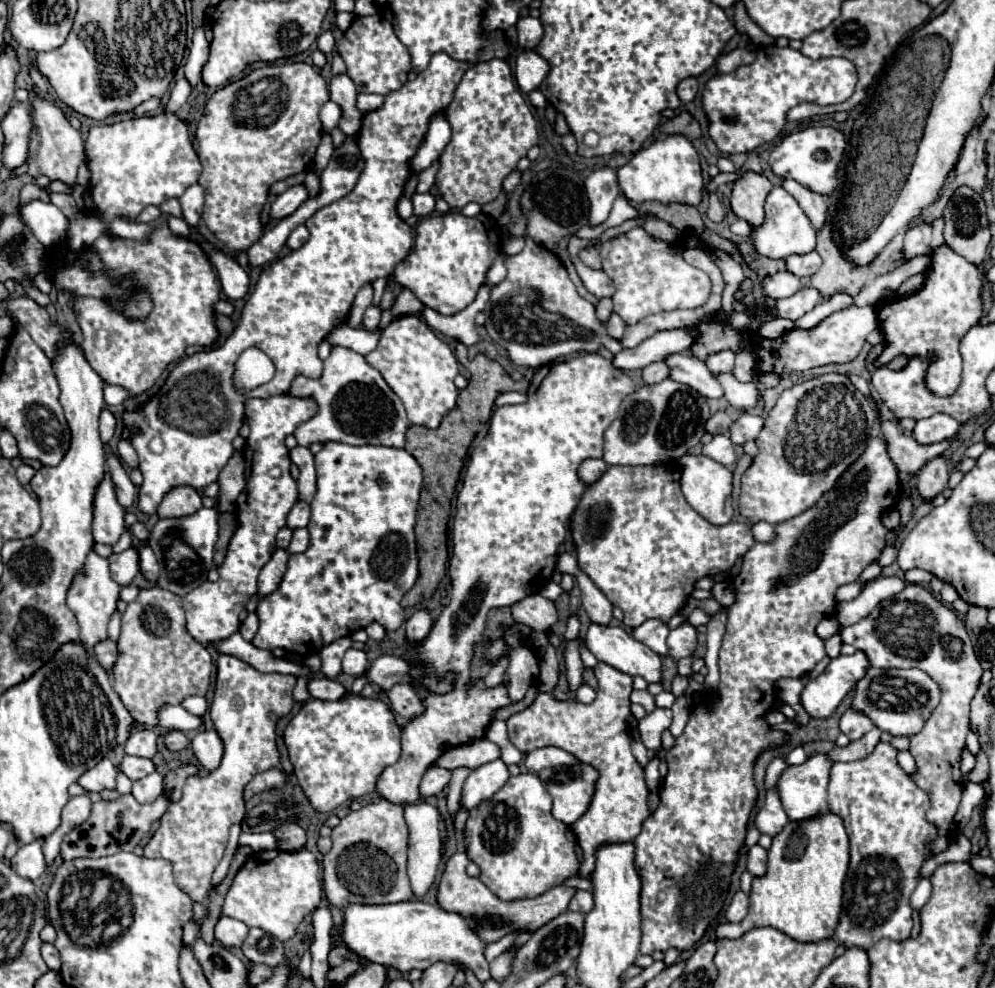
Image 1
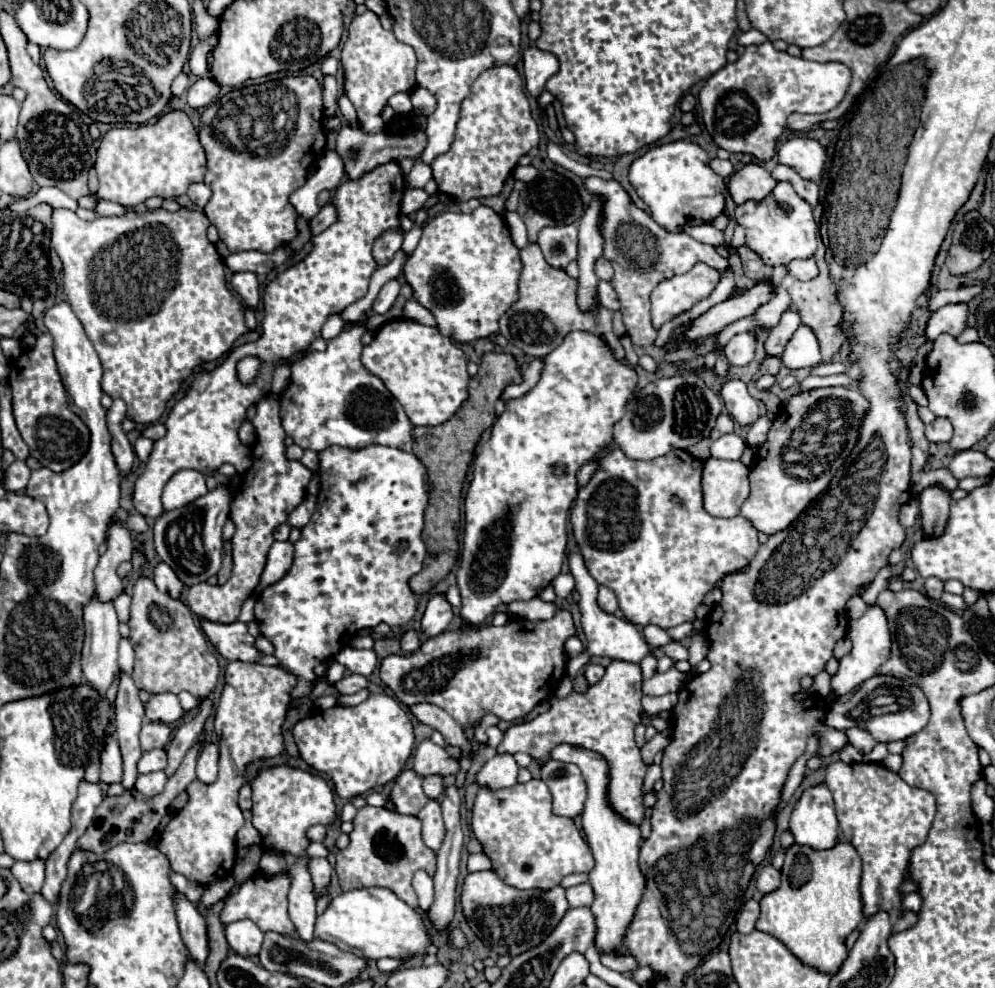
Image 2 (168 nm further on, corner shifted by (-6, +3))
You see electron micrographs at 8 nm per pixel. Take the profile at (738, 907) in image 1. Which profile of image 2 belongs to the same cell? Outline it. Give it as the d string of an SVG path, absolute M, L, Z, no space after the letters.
M749 900L737 916L737 930L741 934L751 934L755 930L757 918L759 918L759 904L755 900Z

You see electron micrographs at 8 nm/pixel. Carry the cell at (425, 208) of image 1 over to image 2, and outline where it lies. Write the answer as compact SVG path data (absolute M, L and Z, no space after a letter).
M413 188L405 190L403 200L401 200L401 214L403 214L403 216L415 214L415 212L425 204L427 198L429 198L429 194L427 194L425 190L413 190Z

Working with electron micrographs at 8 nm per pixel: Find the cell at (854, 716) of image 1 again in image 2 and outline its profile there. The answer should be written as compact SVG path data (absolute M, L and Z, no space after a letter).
M847 730L847 738L849 738L849 744L855 746L861 754L869 754L873 748L875 748L875 738L871 738L871 734L867 734L867 730Z

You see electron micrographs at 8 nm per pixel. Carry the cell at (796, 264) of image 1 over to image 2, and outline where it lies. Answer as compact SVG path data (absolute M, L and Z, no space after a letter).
M807 258L807 260L793 260L789 266L787 266L789 274L795 276L797 280L811 280L819 274L819 268L815 264L813 258Z

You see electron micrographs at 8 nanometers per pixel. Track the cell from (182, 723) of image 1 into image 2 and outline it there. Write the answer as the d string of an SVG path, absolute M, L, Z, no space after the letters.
M173 692L151 694L145 704L145 716L155 722L177 722L183 716L183 708L179 706L179 698Z

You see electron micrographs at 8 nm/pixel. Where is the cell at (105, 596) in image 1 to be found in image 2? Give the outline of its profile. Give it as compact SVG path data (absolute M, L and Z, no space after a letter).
M95 596L91 602L85 606L85 646L83 646L83 676L85 682L97 690L101 696L105 696L107 688L111 686L115 672L119 670L117 666L117 646L121 640L119 634L119 620L115 614L115 608L111 602L95 602Z

